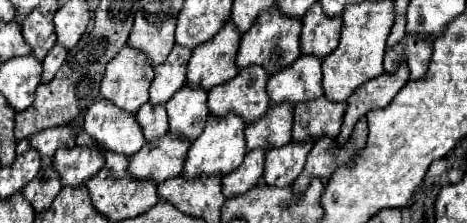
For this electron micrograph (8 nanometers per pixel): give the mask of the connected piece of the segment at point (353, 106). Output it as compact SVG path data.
M402 63L394 73L382 73L380 77L370 79L366 85L358 87L350 99L348 99L348 111L344 115L342 131L338 135L338 143L346 143L350 137L356 121L364 117L370 109L382 109L388 107L390 101L398 95L398 91L408 83L410 71L408 65Z

